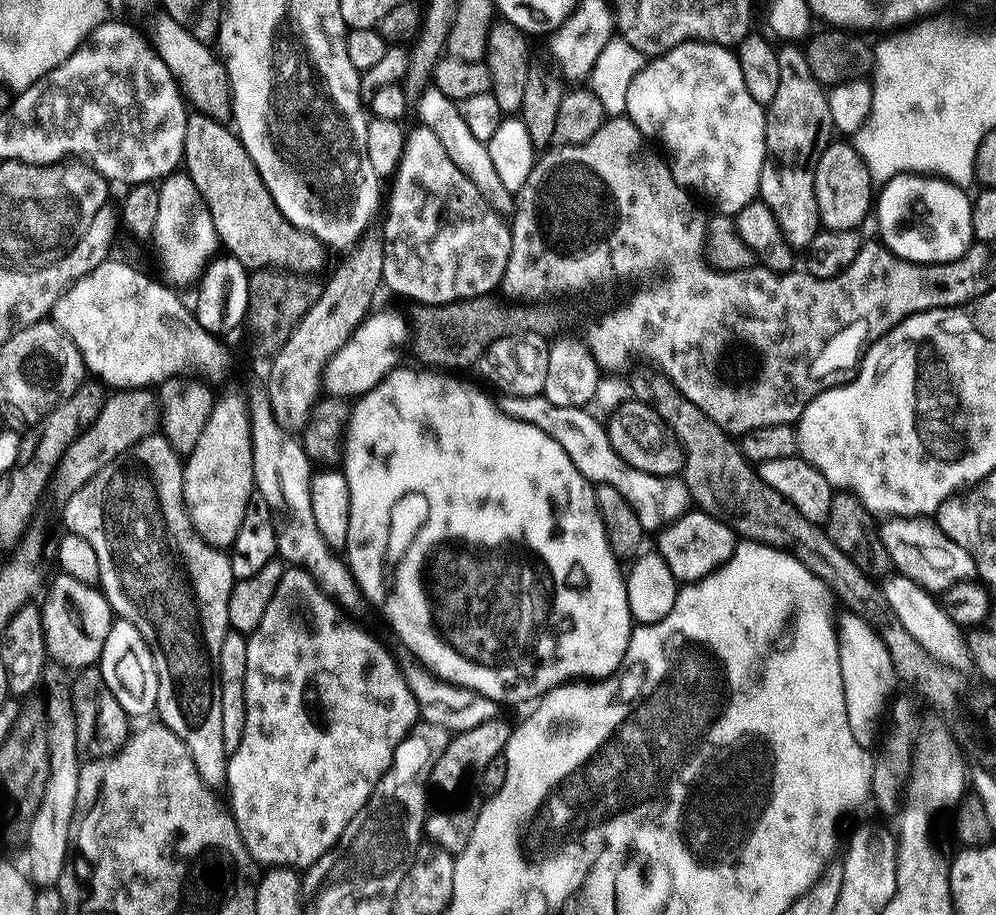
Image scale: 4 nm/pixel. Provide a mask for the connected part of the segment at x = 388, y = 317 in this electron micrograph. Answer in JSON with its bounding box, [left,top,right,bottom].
[322,308,410,398]

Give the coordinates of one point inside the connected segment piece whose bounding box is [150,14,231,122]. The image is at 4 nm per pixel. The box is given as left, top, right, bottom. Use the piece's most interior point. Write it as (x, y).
(200, 73)

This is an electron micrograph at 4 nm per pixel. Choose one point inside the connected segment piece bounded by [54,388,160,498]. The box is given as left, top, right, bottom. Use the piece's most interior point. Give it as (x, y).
(129, 415)

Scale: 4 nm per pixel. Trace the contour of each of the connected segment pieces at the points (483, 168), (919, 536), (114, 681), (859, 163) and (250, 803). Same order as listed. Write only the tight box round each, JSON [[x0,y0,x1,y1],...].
[[414,86,514,213],[879,516,976,594],[100,619,158,717],[814,139,874,230],[226,566,418,870]]

